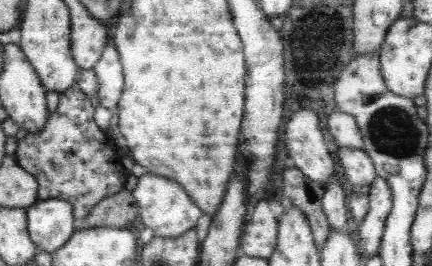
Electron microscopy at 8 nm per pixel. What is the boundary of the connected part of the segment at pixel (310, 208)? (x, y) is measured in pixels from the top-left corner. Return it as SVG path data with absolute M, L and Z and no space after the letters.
M286 166L283 173L282 195L285 202L302 209L318 249L324 246L330 232L330 225L322 210L324 194L324 184L310 180L296 166L292 168Z

